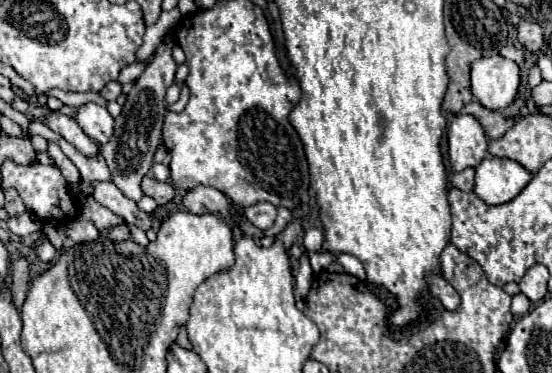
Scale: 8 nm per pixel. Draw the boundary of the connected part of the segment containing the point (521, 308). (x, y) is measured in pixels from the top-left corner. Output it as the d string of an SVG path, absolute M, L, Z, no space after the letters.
M516 294L512 298L512 314L514 316L522 316L530 310L530 300L524 296L524 294Z

